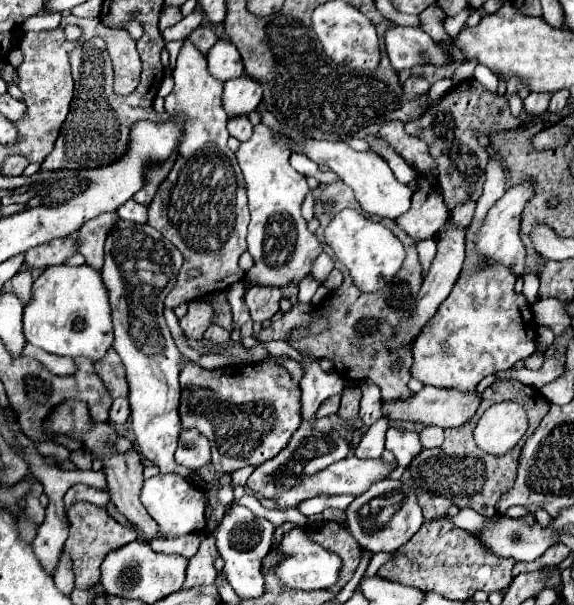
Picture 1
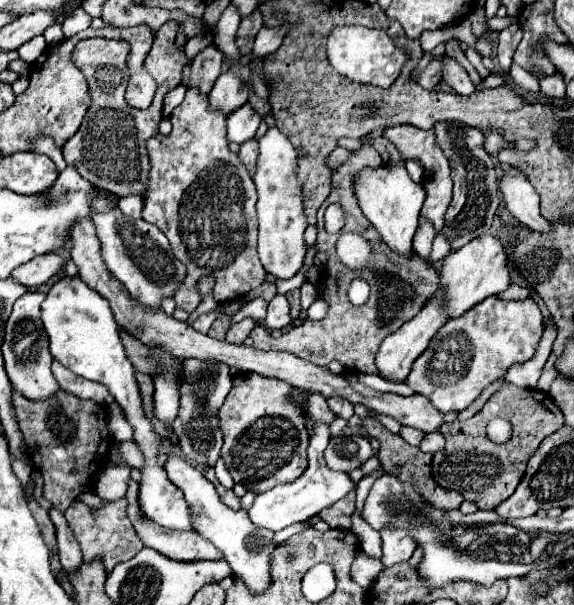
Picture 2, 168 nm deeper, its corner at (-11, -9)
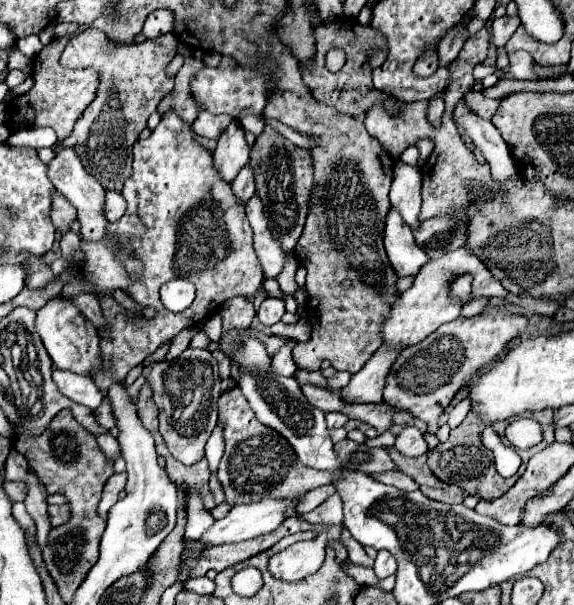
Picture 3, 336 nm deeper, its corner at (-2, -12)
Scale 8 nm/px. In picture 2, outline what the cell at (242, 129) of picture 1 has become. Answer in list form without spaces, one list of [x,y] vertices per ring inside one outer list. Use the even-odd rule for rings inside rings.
[[[253,137],[251,141],[245,141],[245,143],[241,145],[239,157],[241,157],[241,161],[245,163],[245,167],[249,169],[249,173],[251,173],[251,175],[253,175],[253,171],[255,171],[257,155],[259,155],[259,145],[257,145],[257,139],[255,139],[255,137]]]

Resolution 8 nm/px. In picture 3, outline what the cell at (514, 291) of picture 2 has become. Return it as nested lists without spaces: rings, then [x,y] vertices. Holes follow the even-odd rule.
[[[482,297],[471,300],[463,307],[460,317],[471,318],[480,314],[488,305],[490,298]]]

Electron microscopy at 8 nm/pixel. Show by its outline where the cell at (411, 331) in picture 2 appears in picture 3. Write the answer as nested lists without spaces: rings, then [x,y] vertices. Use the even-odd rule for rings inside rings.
[[[378,348],[366,366],[350,378],[350,382],[342,388],[340,396],[344,404],[366,404],[366,402],[382,402],[382,388],[386,374],[390,372],[400,350],[394,348]]]

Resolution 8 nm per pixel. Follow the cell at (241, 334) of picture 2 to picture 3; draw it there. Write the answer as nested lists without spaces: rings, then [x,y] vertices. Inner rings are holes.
[[[236,296],[232,300],[228,300],[226,304],[222,304],[222,308],[218,310],[218,314],[224,320],[224,330],[232,330],[232,328],[248,328],[252,318],[256,316],[254,304],[242,296]]]

